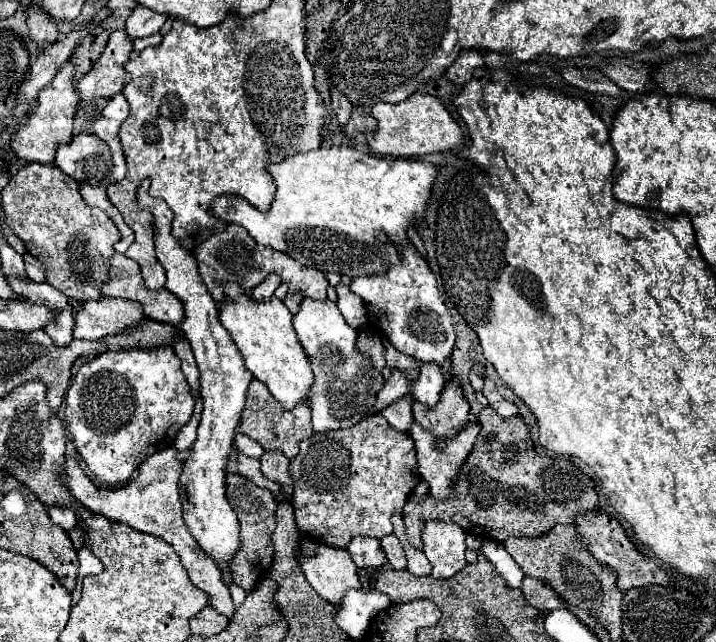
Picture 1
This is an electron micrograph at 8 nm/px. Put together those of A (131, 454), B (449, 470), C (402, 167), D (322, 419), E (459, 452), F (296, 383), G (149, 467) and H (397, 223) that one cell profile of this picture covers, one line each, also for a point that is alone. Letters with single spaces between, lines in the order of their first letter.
A
B E
C H
D
F
G

